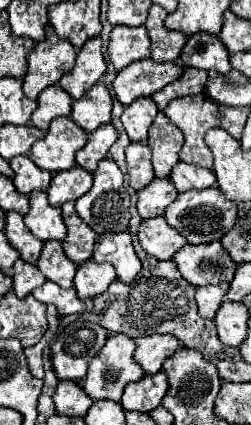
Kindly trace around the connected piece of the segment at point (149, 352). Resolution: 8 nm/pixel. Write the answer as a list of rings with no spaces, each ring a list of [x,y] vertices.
[[[153,334],[137,338],[137,350],[135,350],[135,362],[143,368],[145,374],[157,374],[161,370],[163,360],[173,356],[181,344],[171,334]]]

